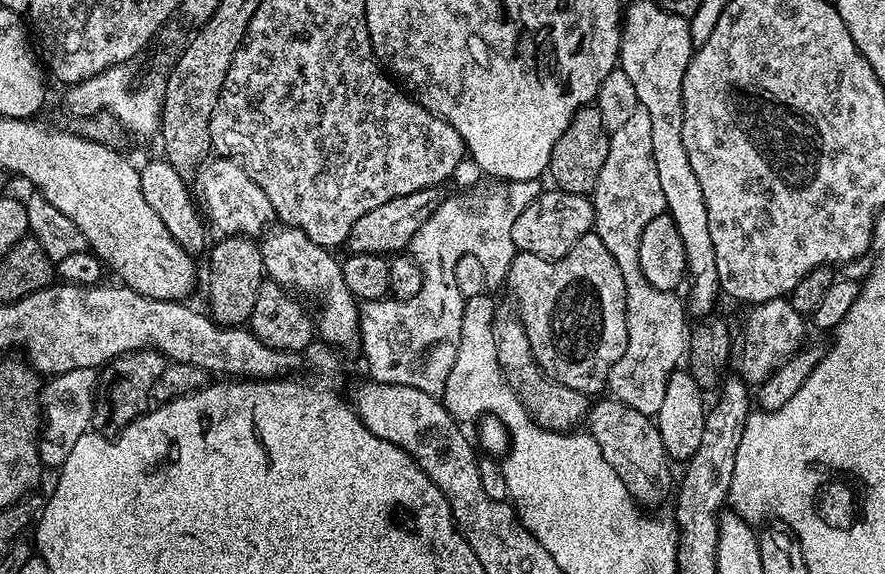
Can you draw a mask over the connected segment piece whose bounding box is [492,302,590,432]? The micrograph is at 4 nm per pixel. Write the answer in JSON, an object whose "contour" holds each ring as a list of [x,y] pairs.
{"contour":[[[497,303],[492,323],[496,361],[504,381],[520,395],[524,409],[537,424],[549,428],[552,432],[567,432],[575,429],[579,425],[576,423],[579,420],[581,423],[588,415],[589,397],[578,390],[570,390],[570,386],[562,386],[562,382],[552,380],[545,374],[540,363],[534,358],[534,350],[530,346],[526,326],[520,321],[519,311],[511,303],[508,304]]]}

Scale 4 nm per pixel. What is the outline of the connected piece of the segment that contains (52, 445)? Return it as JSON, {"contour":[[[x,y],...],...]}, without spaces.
{"contour":[[[95,368],[66,370],[62,374],[51,377],[51,379],[43,385],[40,394],[40,406],[42,409],[40,462],[45,469],[59,469],[60,465],[66,462],[66,458],[70,458],[70,450],[74,450],[74,446],[78,443],[78,438],[82,438],[82,434],[89,431],[90,425],[94,420],[96,401],[98,399],[98,392],[96,393],[96,376],[98,380],[98,372]]]}

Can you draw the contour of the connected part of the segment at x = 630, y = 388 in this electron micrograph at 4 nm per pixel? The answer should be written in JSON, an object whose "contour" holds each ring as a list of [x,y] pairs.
{"contour":[[[638,107],[634,114],[623,126],[611,133],[608,141],[606,162],[602,162],[602,174],[598,174],[596,188],[590,193],[592,209],[596,211],[594,230],[606,250],[618,262],[618,270],[622,270],[622,282],[626,282],[626,350],[608,375],[607,391],[615,399],[621,400],[626,406],[634,406],[642,414],[655,417],[656,411],[662,406],[662,397],[666,394],[666,382],[672,372],[681,367],[686,356],[686,341],[689,338],[690,324],[684,321],[686,317],[686,304],[679,300],[676,292],[658,290],[646,282],[646,274],[642,274],[642,265],[638,262],[638,248],[642,239],[642,232],[647,225],[658,215],[666,212],[662,198],[662,185],[658,182],[658,170],[654,166],[654,145],[650,139],[650,114]]]}

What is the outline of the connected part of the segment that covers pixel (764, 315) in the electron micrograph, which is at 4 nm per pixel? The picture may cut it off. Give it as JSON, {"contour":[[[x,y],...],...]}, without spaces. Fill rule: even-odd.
{"contour":[[[781,298],[779,300],[767,300],[761,304],[751,305],[747,309],[748,312],[744,316],[744,325],[741,326],[740,342],[738,338],[738,347],[734,352],[734,366],[741,380],[749,386],[759,386],[785,363],[795,352],[800,351],[804,340],[804,324],[806,324],[805,317],[798,314],[798,310],[794,310],[794,306],[787,299]]]}

